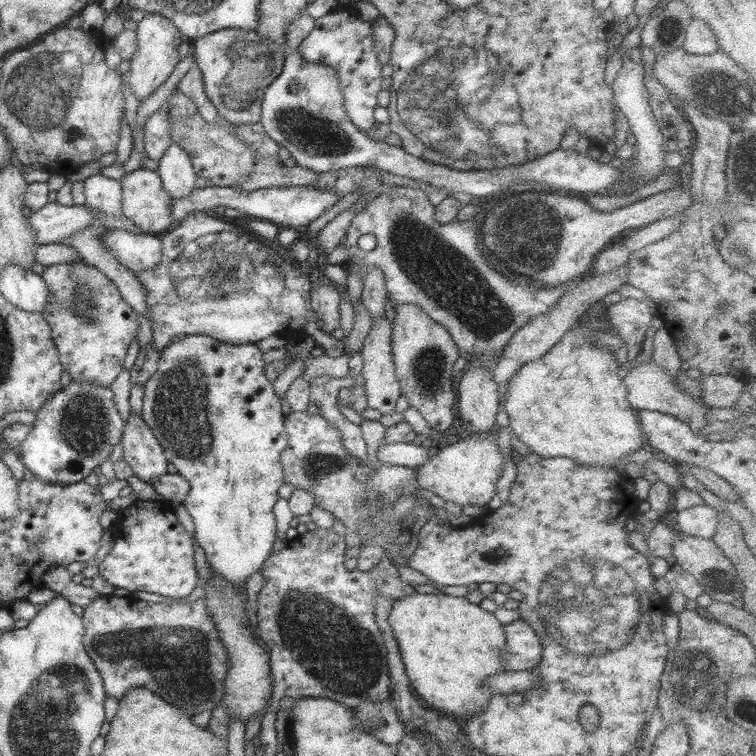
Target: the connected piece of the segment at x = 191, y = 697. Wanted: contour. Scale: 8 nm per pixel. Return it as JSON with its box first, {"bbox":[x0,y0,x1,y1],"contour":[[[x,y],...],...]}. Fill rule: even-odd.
{"bbox":[82,594,230,716],"contour":[[[111,594],[101,595],[85,606],[82,643],[102,676],[107,696],[120,700],[130,688],[144,687],[192,716],[212,710],[222,701],[224,680],[230,669],[228,651],[214,627],[206,600],[206,596],[202,596],[197,600],[172,600],[169,604],[151,603],[138,598],[128,599],[128,595]]]}

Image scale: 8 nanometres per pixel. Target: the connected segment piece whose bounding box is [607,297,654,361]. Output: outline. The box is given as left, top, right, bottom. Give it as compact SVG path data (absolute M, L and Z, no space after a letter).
M622 298L607 310L609 325L618 336L622 336L628 348L628 361L642 353L646 330L651 327L653 313L644 300Z

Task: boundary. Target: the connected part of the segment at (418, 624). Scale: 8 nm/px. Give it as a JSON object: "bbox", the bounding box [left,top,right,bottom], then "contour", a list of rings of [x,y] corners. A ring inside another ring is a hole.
{"bbox":[388,592,506,719],"contour":[[[414,592],[410,596],[396,599],[388,623],[396,635],[400,657],[405,665],[405,672],[416,694],[442,714],[452,718],[472,719],[482,712],[495,694],[484,687],[486,678],[492,677],[503,669],[500,656],[506,648],[504,625],[496,619],[494,613],[488,612],[466,597],[454,597],[445,593],[423,594]]]}

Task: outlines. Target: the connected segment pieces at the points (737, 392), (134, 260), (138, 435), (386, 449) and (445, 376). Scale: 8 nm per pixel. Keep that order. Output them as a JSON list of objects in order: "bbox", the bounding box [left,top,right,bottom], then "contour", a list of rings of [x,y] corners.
[{"bbox":[699,374,746,408],"contour":[[[712,374],[699,385],[701,399],[710,408],[734,408],[746,384],[729,374]]]},{"bbox":[102,229,162,272],"contour":[[[114,229],[108,230],[102,241],[133,272],[150,270],[162,258],[162,241],[155,236]]]},{"bbox":[121,412,169,484],"contour":[[[131,412],[121,440],[124,444],[122,459],[130,465],[134,476],[150,484],[158,476],[168,473],[169,463],[164,457],[164,448],[141,417]]]},{"bbox":[375,443,432,470],"contour":[[[390,443],[381,446],[375,459],[383,464],[417,470],[428,462],[432,452],[413,443]]]},{"bbox":[392,302,463,434],"contour":[[[408,302],[395,306],[392,352],[401,396],[415,408],[437,434],[448,432],[456,423],[456,381],[452,378],[454,362],[463,355],[451,334],[422,308]]]}]

